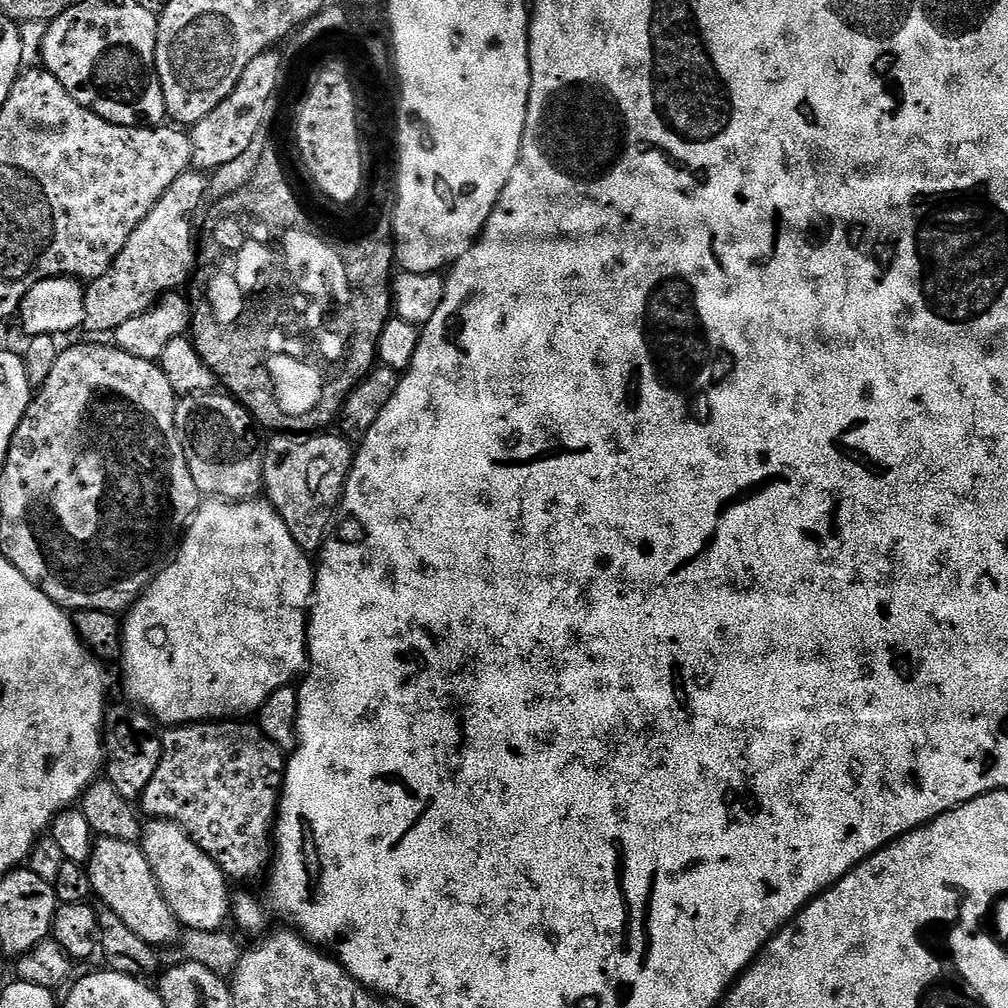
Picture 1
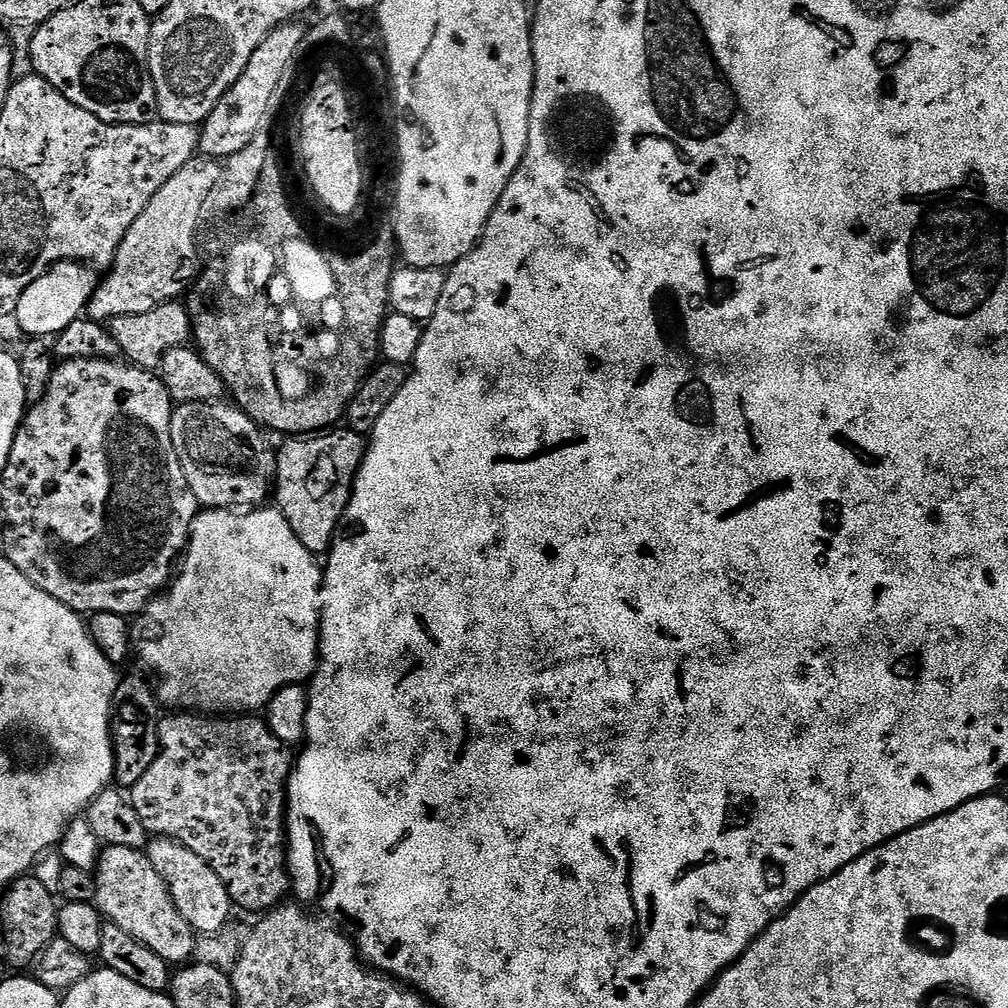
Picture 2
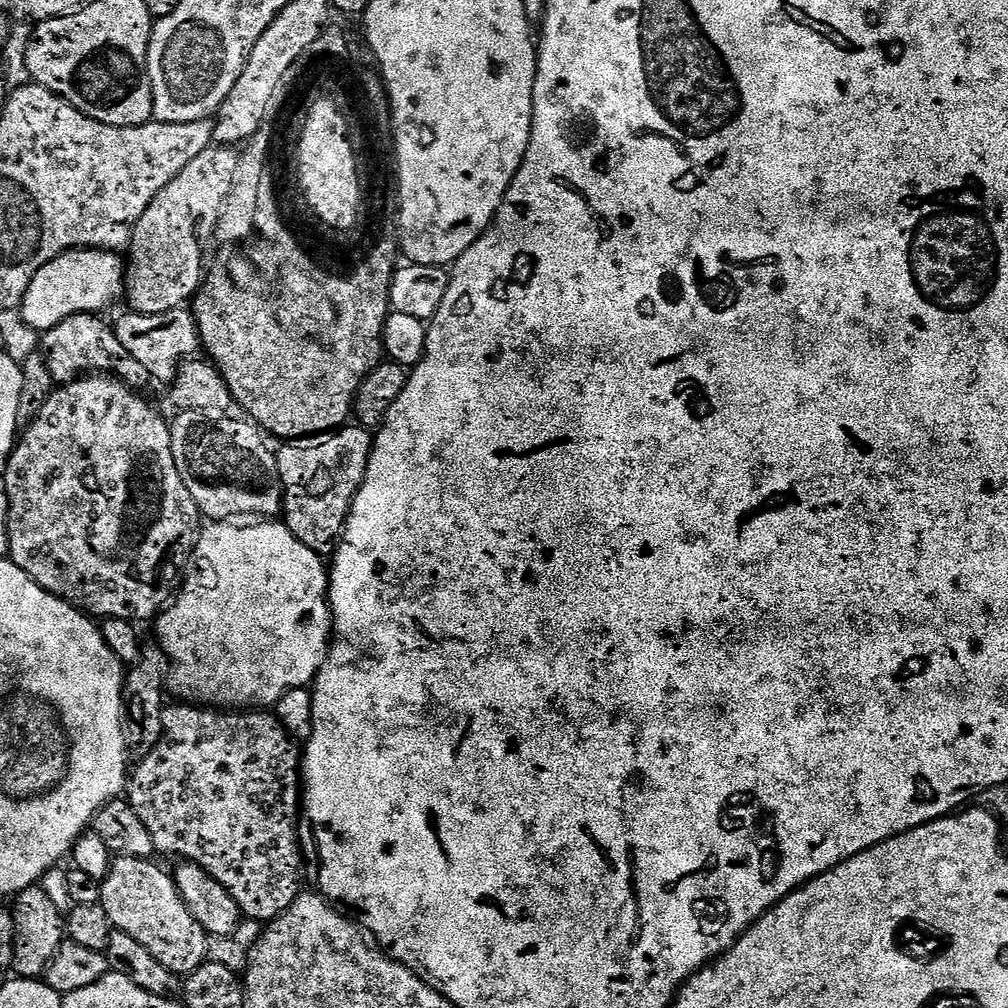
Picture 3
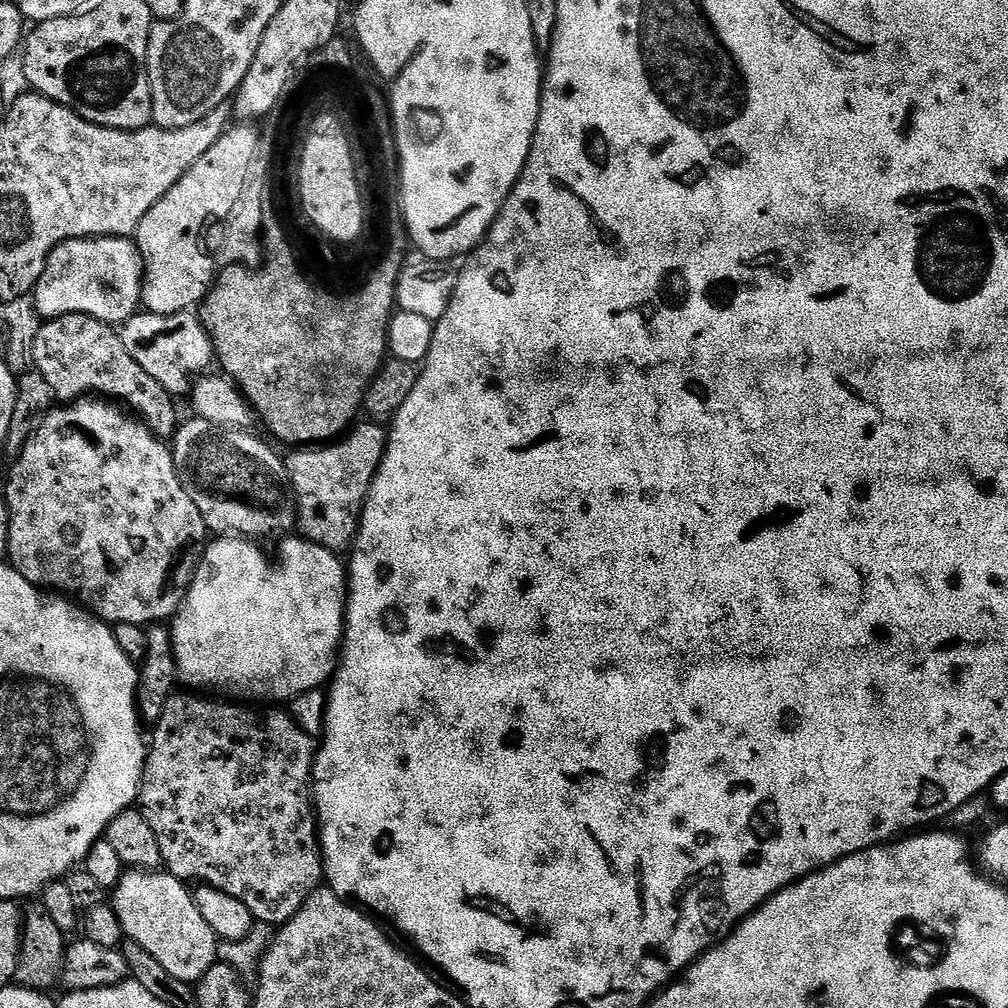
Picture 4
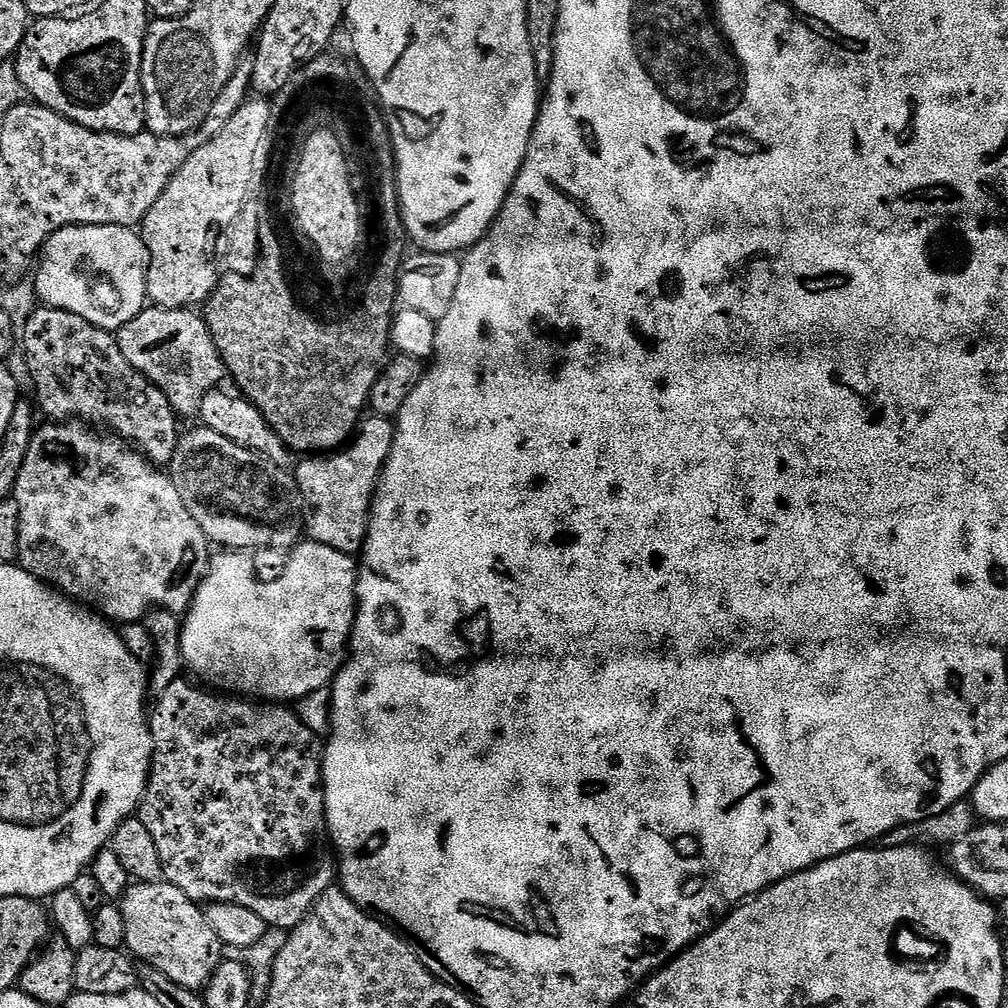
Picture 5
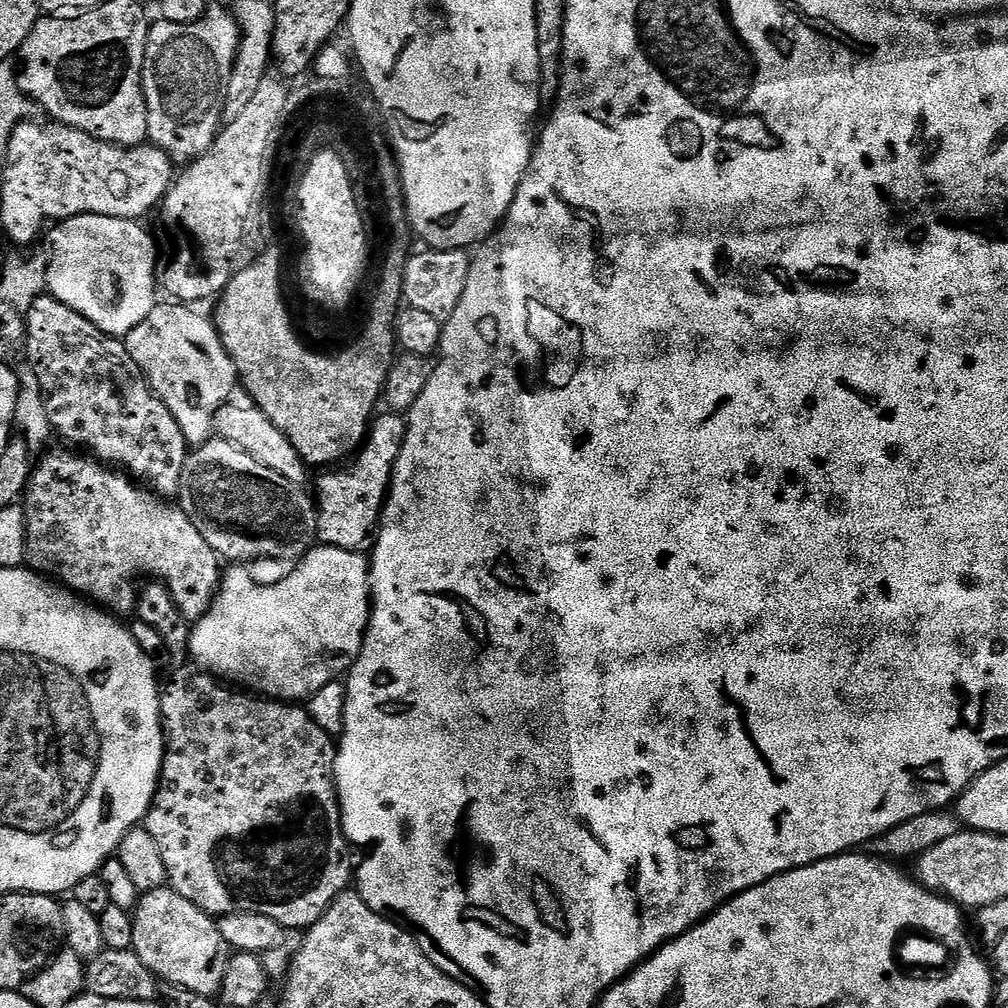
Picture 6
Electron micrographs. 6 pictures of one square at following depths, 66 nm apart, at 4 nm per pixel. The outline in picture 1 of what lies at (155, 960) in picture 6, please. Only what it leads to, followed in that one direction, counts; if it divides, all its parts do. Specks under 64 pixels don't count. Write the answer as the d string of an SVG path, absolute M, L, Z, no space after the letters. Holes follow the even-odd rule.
M99 837L92 845L92 857L87 865L90 882L95 899L105 908L109 908L138 938L153 946L168 944L172 946L181 939L182 925L180 919L170 910L158 882L154 878L154 870L150 870L150 862L146 862L146 854L139 843L118 842L118 838Z

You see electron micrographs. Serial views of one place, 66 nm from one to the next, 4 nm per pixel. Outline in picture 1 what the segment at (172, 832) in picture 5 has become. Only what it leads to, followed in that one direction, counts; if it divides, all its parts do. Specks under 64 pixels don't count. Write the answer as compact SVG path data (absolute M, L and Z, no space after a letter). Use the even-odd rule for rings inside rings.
M244 718L172 726L163 733L162 739L162 762L158 762L154 778L150 778L138 801L143 815L181 824L190 838L194 838L194 842L198 842L198 846L216 860L229 881L263 877L269 871L274 856L276 814L280 807L280 789L284 787L285 749L270 742L270 738L262 734L259 723Z

